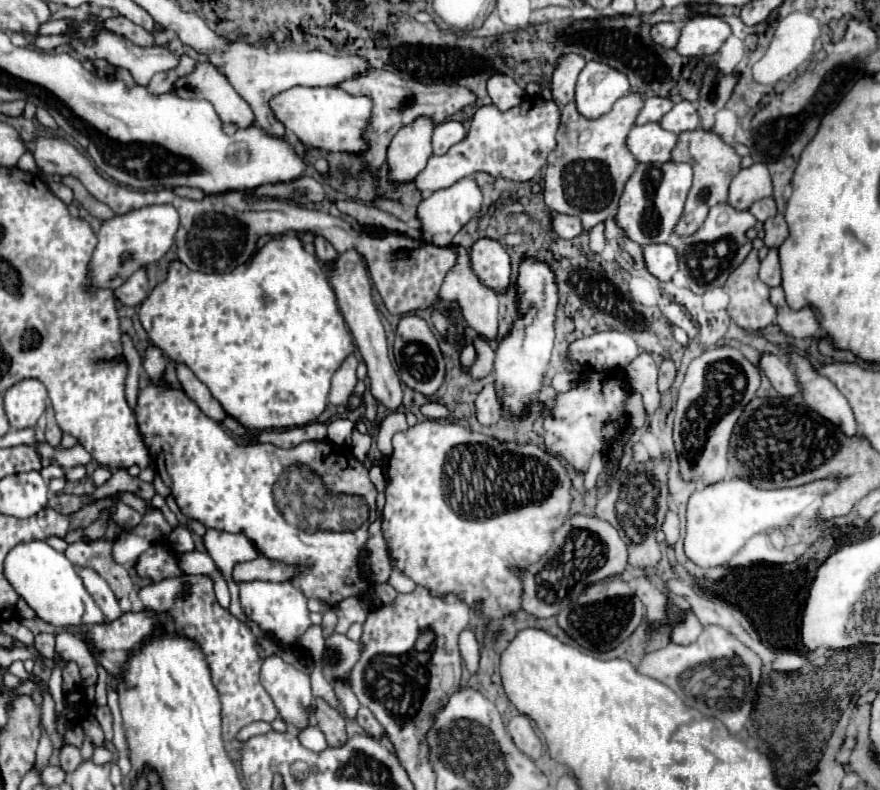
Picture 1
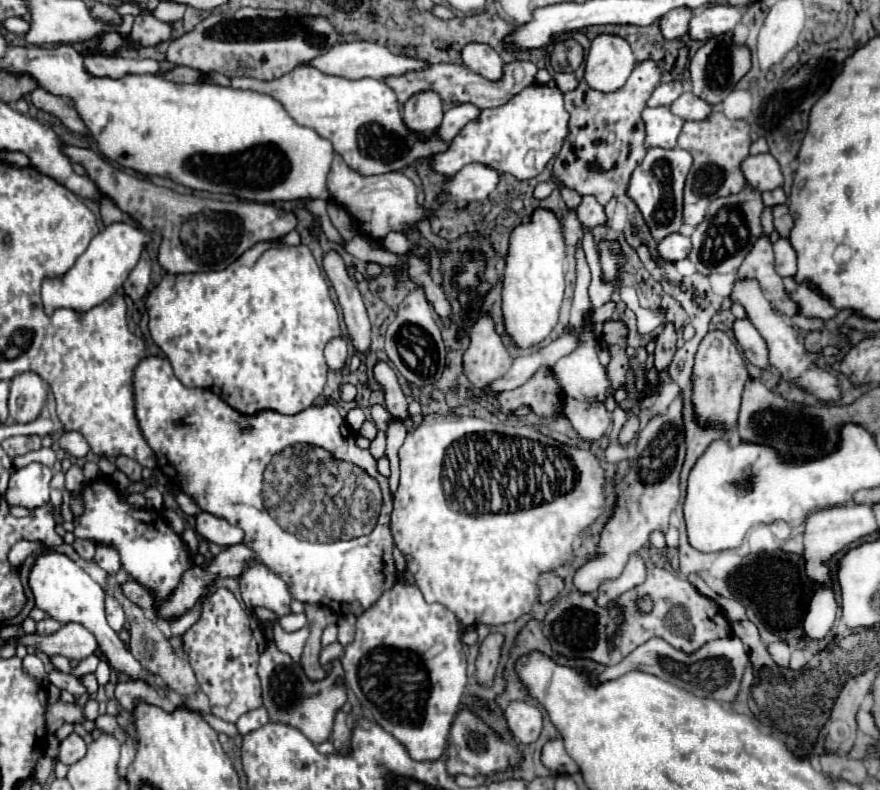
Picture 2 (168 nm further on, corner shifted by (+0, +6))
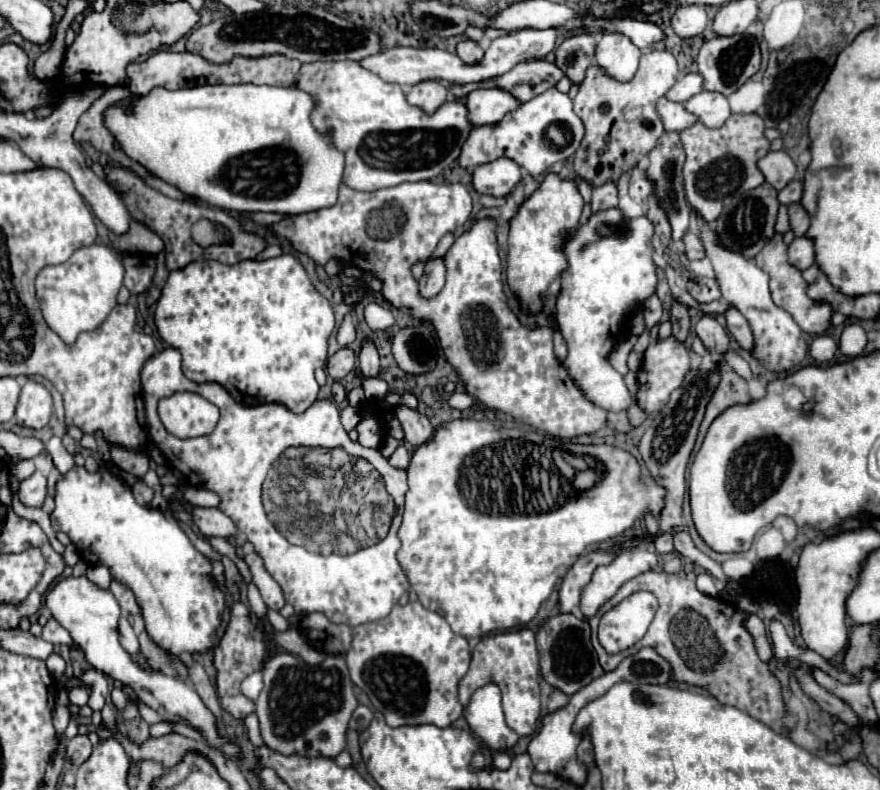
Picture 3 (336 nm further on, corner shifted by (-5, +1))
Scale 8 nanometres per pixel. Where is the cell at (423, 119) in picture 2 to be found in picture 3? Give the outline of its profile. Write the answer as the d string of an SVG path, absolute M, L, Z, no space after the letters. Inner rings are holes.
M437 80L419 82L407 94L407 102L423 108L425 112L435 112L435 108L445 104L445 100L447 100L447 88Z

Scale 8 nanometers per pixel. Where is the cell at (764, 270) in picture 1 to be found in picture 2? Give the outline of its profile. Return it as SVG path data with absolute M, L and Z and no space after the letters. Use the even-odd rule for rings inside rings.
M780 239L774 243L774 253L776 253L776 271L782 277L796 275L796 251L790 245L788 239Z

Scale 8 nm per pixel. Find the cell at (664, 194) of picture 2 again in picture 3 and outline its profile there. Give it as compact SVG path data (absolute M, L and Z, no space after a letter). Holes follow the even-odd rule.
M663 134L659 138L657 146L649 152L649 166L645 170L647 180L653 184L653 192L657 196L657 202L669 218L673 240L683 238L685 230L689 228L689 216L691 216L691 208L689 208L689 202L685 198L685 190L683 190L683 164L685 164L685 152L679 142L679 134Z

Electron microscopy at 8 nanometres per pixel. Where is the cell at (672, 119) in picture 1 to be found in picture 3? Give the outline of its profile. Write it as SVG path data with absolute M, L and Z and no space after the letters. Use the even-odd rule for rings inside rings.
M699 92L685 102L685 108L709 128L719 128L731 116L729 102L719 92Z

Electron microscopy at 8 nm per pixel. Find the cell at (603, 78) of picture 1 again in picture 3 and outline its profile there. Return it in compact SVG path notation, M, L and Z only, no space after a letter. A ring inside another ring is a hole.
M603 32L597 42L595 60L613 80L627 82L637 72L641 50L619 32Z

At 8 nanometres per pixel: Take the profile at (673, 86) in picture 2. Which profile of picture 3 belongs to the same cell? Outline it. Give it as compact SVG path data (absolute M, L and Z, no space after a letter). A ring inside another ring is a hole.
M687 74L675 82L675 86L665 94L665 98L685 104L691 96L695 96L701 90L703 90L703 78L699 74Z

